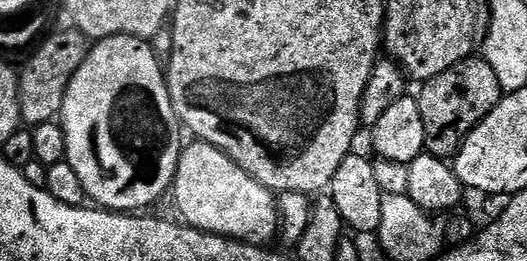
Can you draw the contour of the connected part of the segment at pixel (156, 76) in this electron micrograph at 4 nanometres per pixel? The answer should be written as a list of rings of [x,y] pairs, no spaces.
[[[111,35],[108,39],[99,40],[89,50],[88,56],[84,58],[82,65],[78,69],[78,73],[74,73],[74,77],[66,89],[66,97],[64,98],[64,104],[60,110],[58,119],[66,133],[66,153],[68,154],[66,161],[74,169],[74,173],[78,173],[78,177],[82,181],[82,189],[85,196],[97,208],[125,213],[140,213],[145,209],[151,208],[148,206],[151,203],[158,202],[163,195],[167,196],[169,194],[172,184],[176,181],[176,170],[178,169],[178,161],[180,160],[182,150],[182,142],[180,143],[182,124],[176,118],[176,110],[170,101],[165,68],[162,66],[161,60],[156,58],[156,53],[152,49],[151,42],[136,39],[133,35]]]

